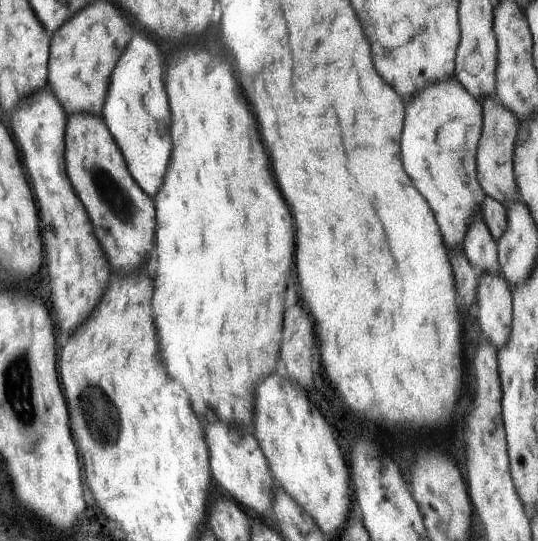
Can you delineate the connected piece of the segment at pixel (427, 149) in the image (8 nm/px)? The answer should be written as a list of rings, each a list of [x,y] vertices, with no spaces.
[[[452,78],[428,86],[415,94],[406,105],[402,131],[402,163],[414,187],[434,211],[444,244],[461,247],[474,213],[484,201],[484,191],[476,181],[476,151],[482,136],[483,111],[462,84]]]

